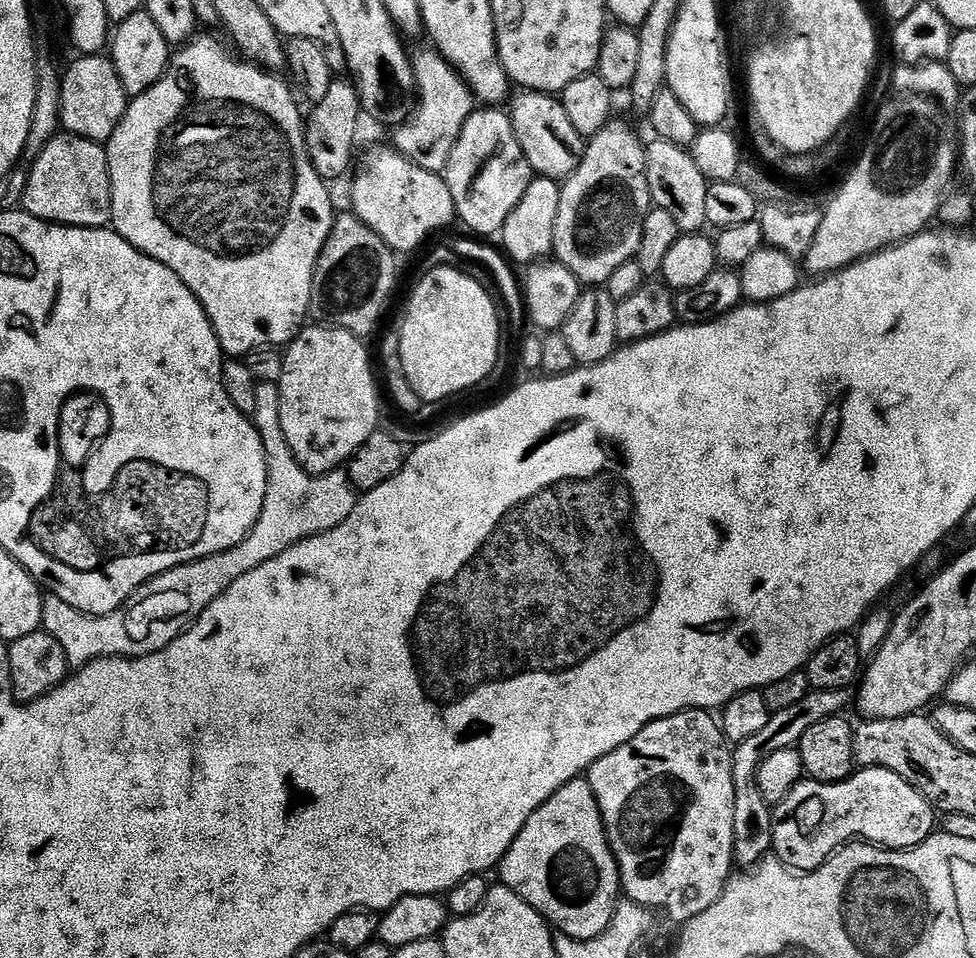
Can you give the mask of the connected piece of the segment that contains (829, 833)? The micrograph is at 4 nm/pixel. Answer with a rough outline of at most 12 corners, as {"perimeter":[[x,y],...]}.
{"perimeter":[[861,767],[801,778],[770,828],[797,870],[836,840],[912,848],[934,831],[927,798]]}

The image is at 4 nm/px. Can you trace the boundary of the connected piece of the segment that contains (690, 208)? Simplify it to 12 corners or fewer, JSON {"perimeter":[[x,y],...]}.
{"perimeter":[[647,141],[652,204],[680,230],[706,224],[706,175],[687,147]]}

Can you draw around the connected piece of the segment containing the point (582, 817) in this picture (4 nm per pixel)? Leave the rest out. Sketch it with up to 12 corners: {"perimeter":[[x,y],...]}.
{"perimeter":[[587,779],[527,813],[503,887],[595,933],[620,874]]}

